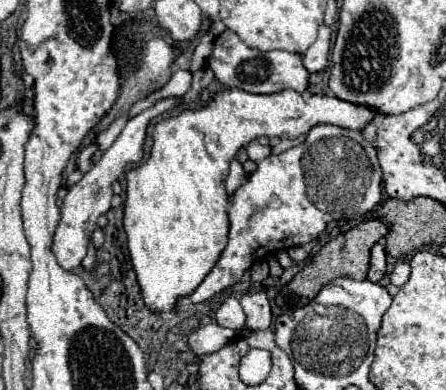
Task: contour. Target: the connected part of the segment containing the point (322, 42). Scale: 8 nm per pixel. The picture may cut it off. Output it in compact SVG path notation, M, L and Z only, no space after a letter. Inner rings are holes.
M321 25L319 35L315 43L303 53L303 65L309 73L323 71L329 61L329 49L331 49L331 27Z

